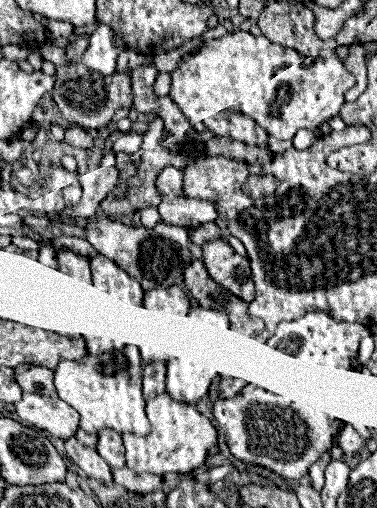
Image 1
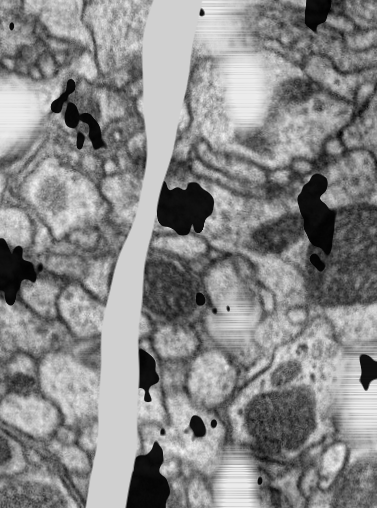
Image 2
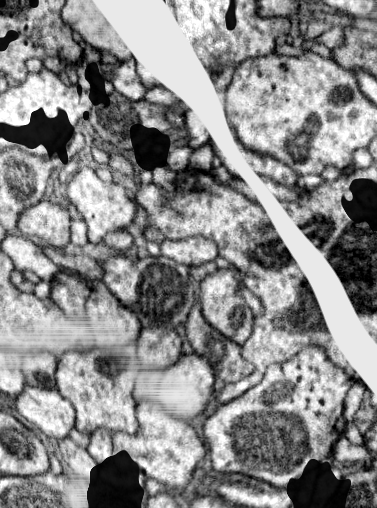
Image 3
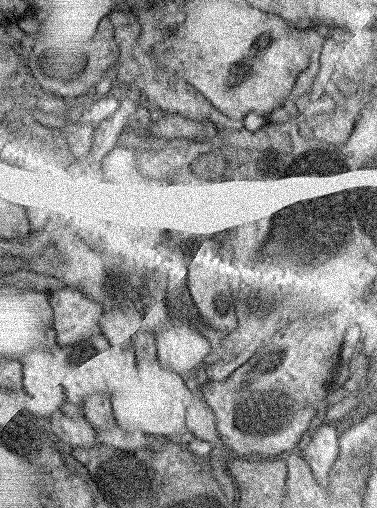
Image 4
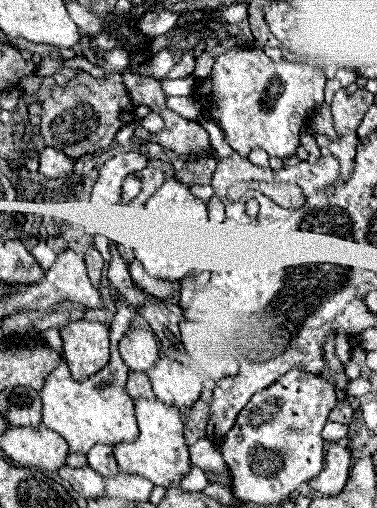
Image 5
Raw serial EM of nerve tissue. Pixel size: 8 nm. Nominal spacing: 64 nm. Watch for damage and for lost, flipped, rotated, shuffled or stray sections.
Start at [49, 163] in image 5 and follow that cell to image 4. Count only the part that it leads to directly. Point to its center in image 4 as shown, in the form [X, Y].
[48, 104]

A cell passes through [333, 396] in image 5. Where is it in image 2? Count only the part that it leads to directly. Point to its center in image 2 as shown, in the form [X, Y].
[295, 402]

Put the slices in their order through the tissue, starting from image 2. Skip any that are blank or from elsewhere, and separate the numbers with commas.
2, 3, 1, 4, 5

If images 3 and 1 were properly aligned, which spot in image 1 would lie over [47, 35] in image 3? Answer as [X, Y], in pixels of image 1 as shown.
[1, 19]

